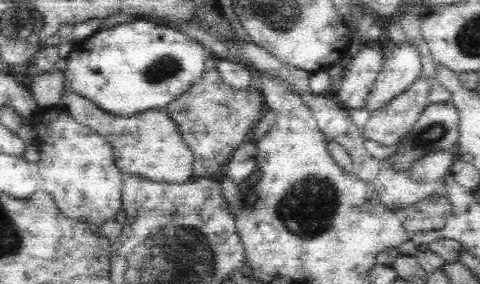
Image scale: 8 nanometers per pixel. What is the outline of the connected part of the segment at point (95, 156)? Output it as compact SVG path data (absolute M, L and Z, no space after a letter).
M38 106L30 115L27 124L35 131L32 144L37 146L39 153L38 161L36 161L39 189L48 192L60 211L70 219L95 226L114 220L123 206L122 172L115 163L112 146L106 141L106 138L78 123L77 119L74 119L70 112L62 107Z

